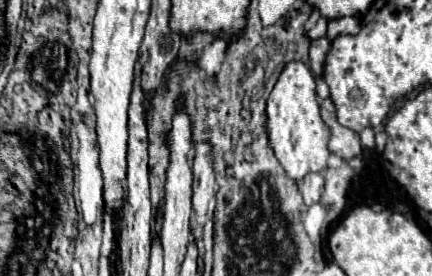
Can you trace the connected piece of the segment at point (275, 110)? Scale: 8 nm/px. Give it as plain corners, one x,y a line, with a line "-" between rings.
304,62
286,64
268,98
266,116
268,116
266,126
268,126
270,146
278,162
284,166
286,174
292,180
300,182
308,172
326,170
326,162
330,156
328,150
330,130
320,118
320,106
316,100
316,78

